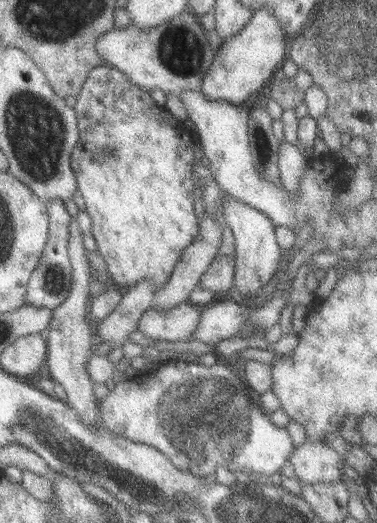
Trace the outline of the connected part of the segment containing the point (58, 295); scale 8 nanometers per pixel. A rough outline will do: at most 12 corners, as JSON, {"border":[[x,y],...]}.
{"border":[[46,203],[47,242],[24,305],[51,311],[71,283],[68,212]]}

